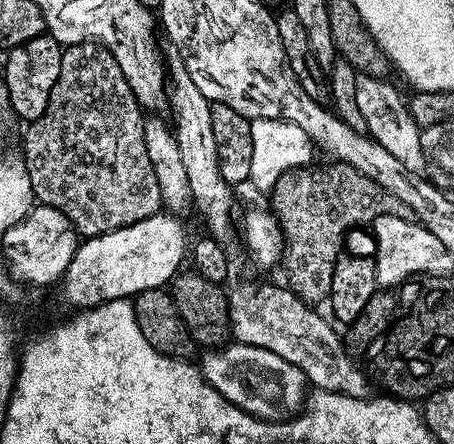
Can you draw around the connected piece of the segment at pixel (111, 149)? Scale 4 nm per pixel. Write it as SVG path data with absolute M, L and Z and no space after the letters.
M99 42L64 47L59 80L55 80L55 88L51 88L47 108L43 116L28 123L29 131L25 134L23 161L34 199L42 206L63 212L73 221L78 235L85 238L127 228L158 213L163 206L161 189L159 180L155 180L155 168L151 168L151 160L147 160L144 127L143 107L109 49Z

